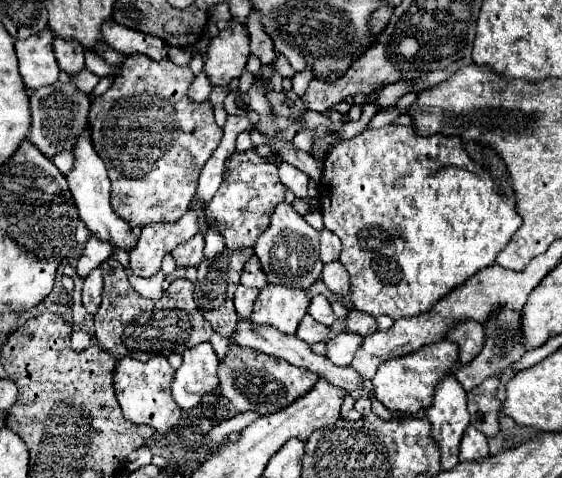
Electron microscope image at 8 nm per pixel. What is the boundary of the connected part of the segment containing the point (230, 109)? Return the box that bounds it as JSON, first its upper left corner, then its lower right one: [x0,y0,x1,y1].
[224,89,247,116]

